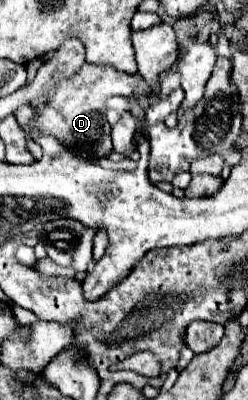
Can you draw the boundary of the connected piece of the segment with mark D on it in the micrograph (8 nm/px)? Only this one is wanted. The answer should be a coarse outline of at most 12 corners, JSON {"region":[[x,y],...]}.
{"region":[[83,64],[25,130],[91,162],[113,152],[105,100],[149,96],[139,74]]}

